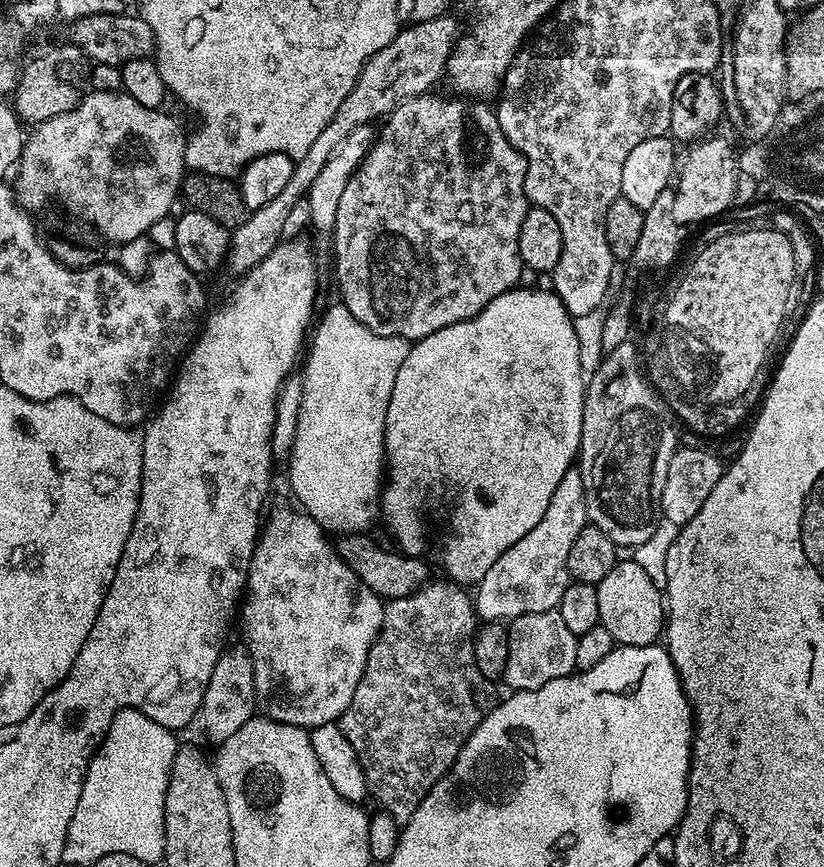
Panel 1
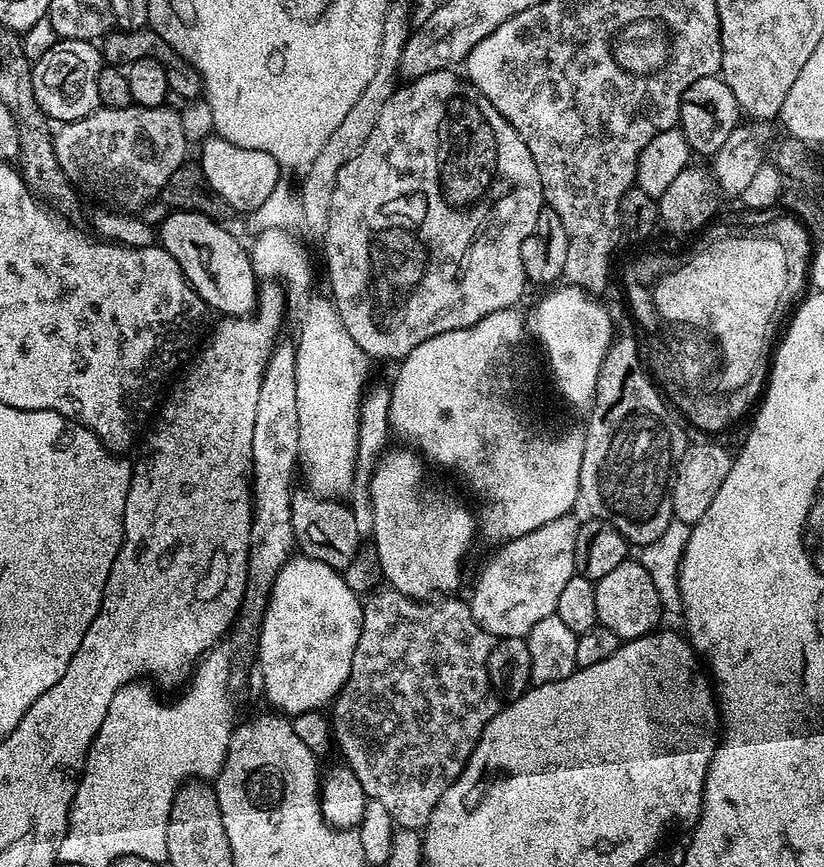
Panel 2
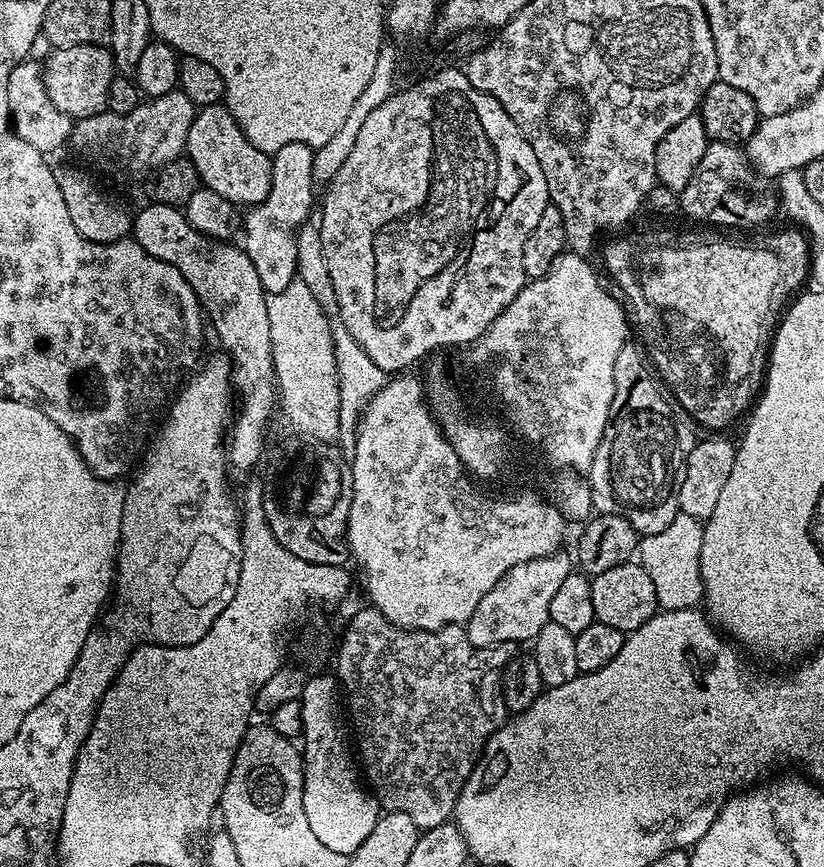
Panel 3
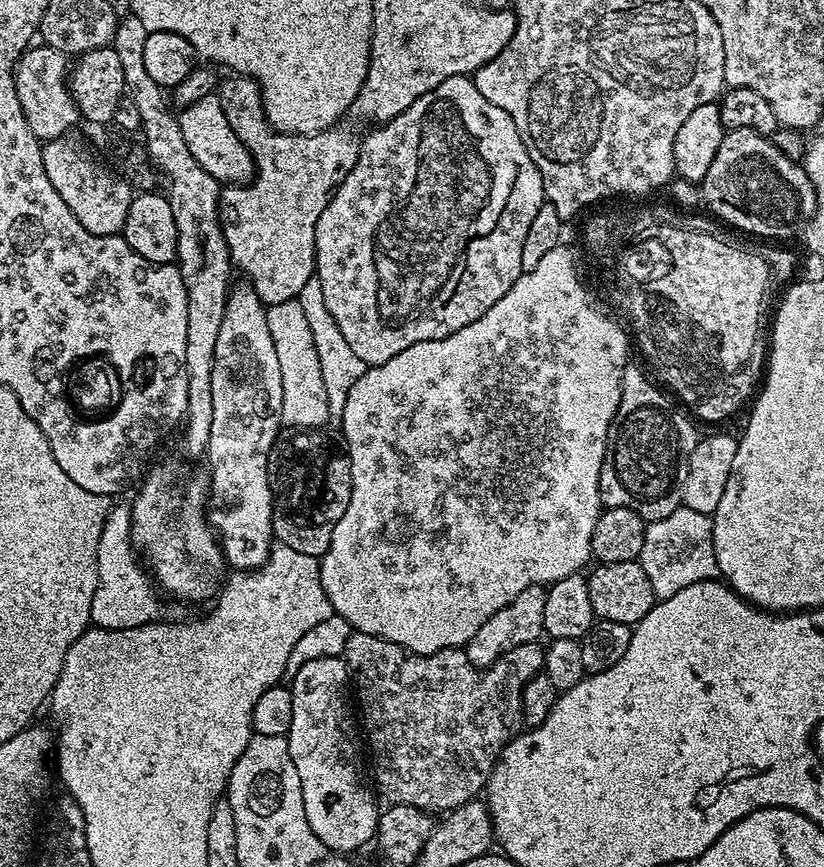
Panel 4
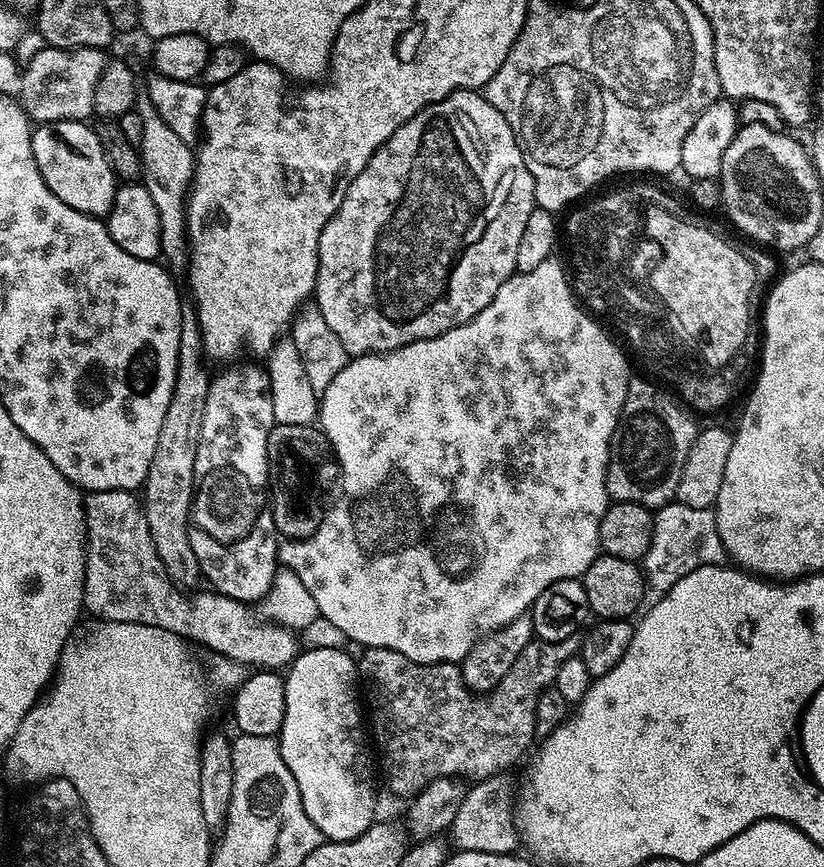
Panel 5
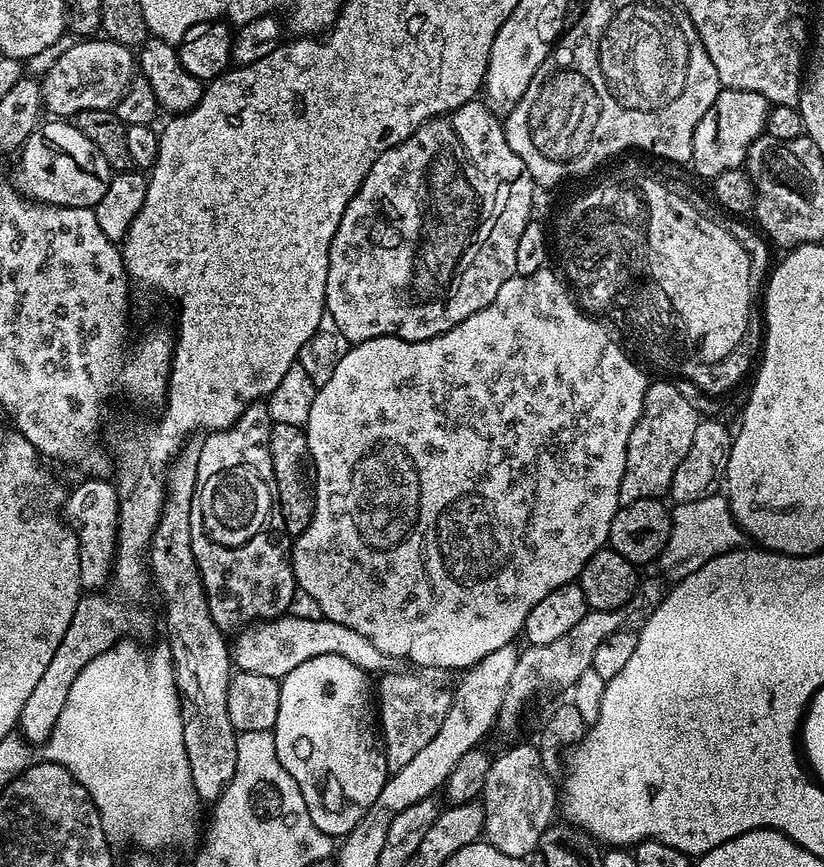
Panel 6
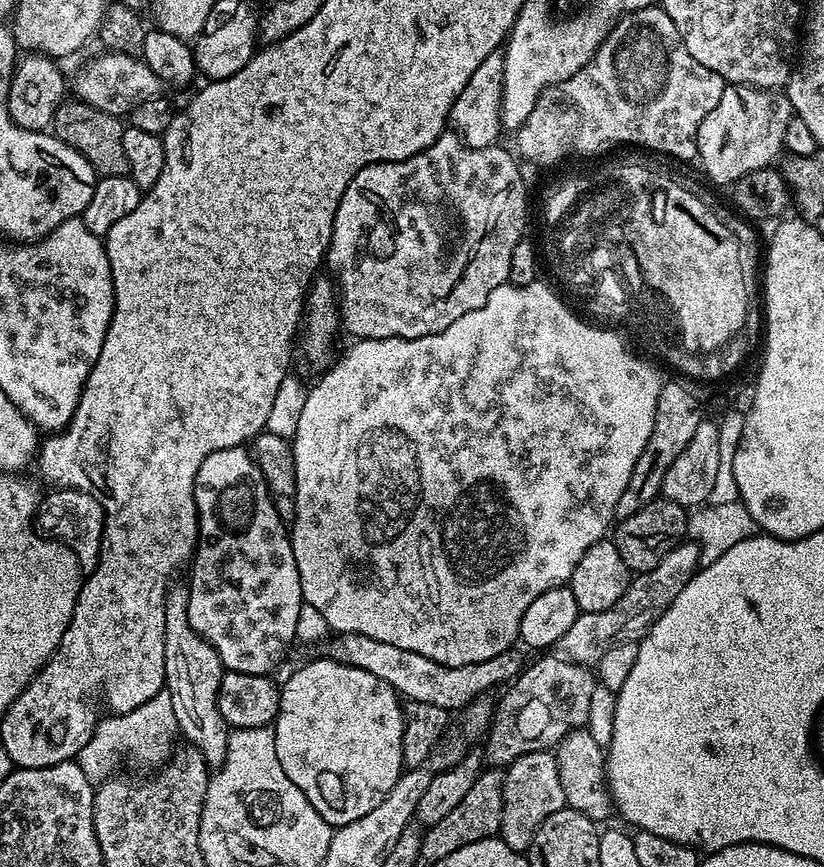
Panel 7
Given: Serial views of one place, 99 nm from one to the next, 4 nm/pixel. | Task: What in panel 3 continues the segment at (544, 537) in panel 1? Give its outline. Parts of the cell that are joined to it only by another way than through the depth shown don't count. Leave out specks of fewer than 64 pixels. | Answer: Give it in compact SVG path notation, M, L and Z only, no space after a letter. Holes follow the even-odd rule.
M564 554L534 558L514 566L490 590L486 590L482 602L468 619L466 631L476 648L489 648L492 644L516 644L520 640L535 641L542 626L550 623L550 598L562 586L562 582L574 571L574 564Z

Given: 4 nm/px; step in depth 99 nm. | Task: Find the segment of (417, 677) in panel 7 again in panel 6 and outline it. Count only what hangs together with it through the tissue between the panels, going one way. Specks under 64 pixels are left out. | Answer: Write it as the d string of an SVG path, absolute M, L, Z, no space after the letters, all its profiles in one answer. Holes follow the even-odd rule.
M285 614L275 616L273 620L253 622L239 633L236 644L231 645L232 663L239 671L250 674L266 674L266 678L283 681L294 666L302 666L302 662L310 662L310 658L318 658L321 654L338 654L338 658L346 658L346 662L354 662L361 670L369 674L383 674L393 671L398 661L394 656L382 654L374 642L358 630L350 630L350 626L342 626L342 622L314 618L302 618Z

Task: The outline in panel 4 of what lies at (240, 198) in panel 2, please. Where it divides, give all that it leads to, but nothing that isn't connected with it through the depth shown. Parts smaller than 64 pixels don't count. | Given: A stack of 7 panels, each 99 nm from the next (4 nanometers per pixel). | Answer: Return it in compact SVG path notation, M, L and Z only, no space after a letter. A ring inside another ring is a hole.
M219 95L199 98L198 102L183 105L179 111L178 119L186 150L190 150L202 170L224 186L243 186L249 183L256 174L256 161L252 159L250 150L244 147L238 134L230 130L226 118L222 115Z

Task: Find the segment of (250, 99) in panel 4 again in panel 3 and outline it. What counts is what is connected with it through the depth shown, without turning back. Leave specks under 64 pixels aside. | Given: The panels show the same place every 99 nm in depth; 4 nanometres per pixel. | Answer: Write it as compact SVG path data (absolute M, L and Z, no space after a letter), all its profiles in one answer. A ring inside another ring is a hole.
M305 144L282 146L282 150L272 156L270 194L266 194L262 203L247 209L242 247L250 262L254 262L254 270L258 270L258 278L268 294L286 290L286 286L290 286L290 282L298 276L298 250L294 233L300 225L309 223L311 216L308 215L311 212L313 215L318 200L313 153L314 149Z

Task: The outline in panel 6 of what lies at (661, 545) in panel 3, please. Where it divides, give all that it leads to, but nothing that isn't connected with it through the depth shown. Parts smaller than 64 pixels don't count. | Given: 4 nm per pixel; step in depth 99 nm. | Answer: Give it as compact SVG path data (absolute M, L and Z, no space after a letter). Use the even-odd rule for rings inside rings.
M717 494L710 498L698 498L698 502L682 502L671 509L670 538L662 550L658 567L669 581L675 582L694 574L706 562L722 554L732 552L745 543L746 537L732 517L727 495Z

